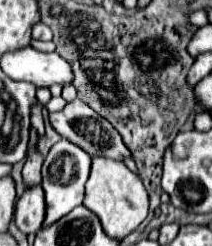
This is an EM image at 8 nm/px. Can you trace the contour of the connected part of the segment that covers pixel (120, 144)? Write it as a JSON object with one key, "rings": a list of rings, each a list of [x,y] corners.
{"rings":[[[72,100],[72,102],[68,102],[66,106],[64,106],[64,110],[60,110],[60,112],[52,112],[50,114],[50,124],[54,126],[54,130],[62,136],[62,138],[66,138],[66,140],[70,140],[72,144],[76,144],[76,146],[80,146],[82,150],[86,150],[90,156],[104,156],[104,158],[110,158],[110,160],[126,160],[126,158],[132,158],[132,154],[130,154],[130,150],[126,148],[126,144],[124,144],[124,140],[122,140],[122,136],[116,132],[116,128],[108,122],[108,120],[104,120],[102,116],[98,116],[86,102],[82,102],[82,100]]]}

